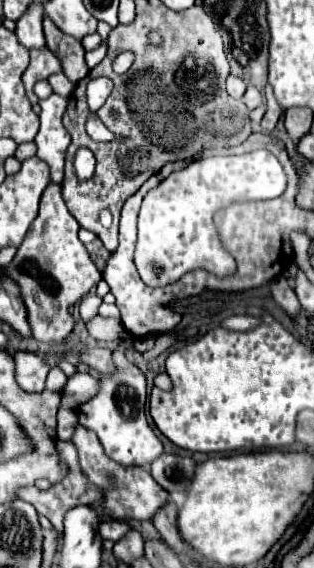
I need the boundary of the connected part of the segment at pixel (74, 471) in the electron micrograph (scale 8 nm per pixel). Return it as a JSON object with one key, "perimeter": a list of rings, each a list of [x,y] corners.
{"perimeter":[[[59,440],[57,450],[59,451],[63,465],[67,467],[65,479],[63,479],[59,485],[53,485],[53,487],[47,489],[47,491],[37,489],[35,485],[33,485],[33,487],[21,487],[21,489],[17,491],[17,495],[19,495],[19,499],[29,501],[31,505],[35,505],[35,509],[37,509],[41,515],[45,515],[45,517],[53,523],[55,531],[61,533],[61,531],[63,531],[61,527],[63,527],[63,515],[65,515],[65,511],[69,511],[69,509],[73,509],[73,507],[77,507],[77,505],[87,505],[87,503],[101,501],[101,491],[97,491],[97,487],[88,483],[88,479],[82,474],[77,449],[70,441]]]}

